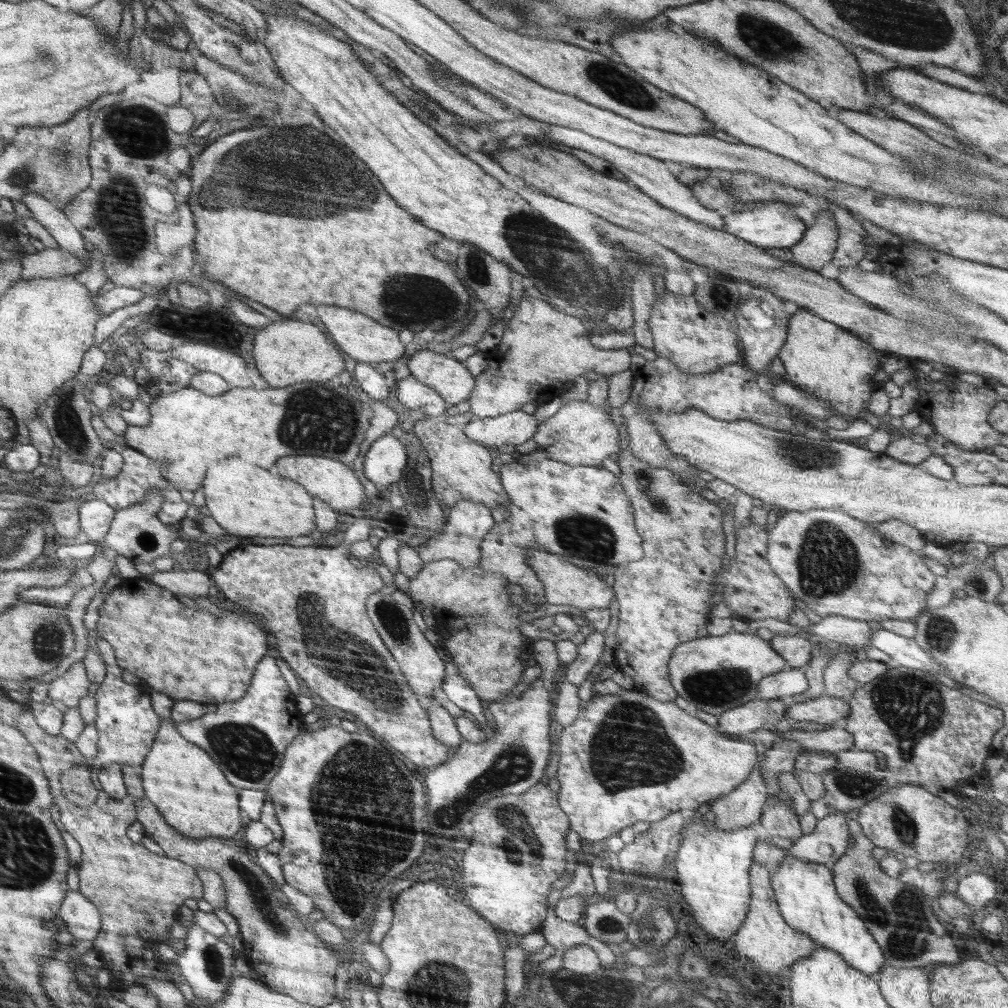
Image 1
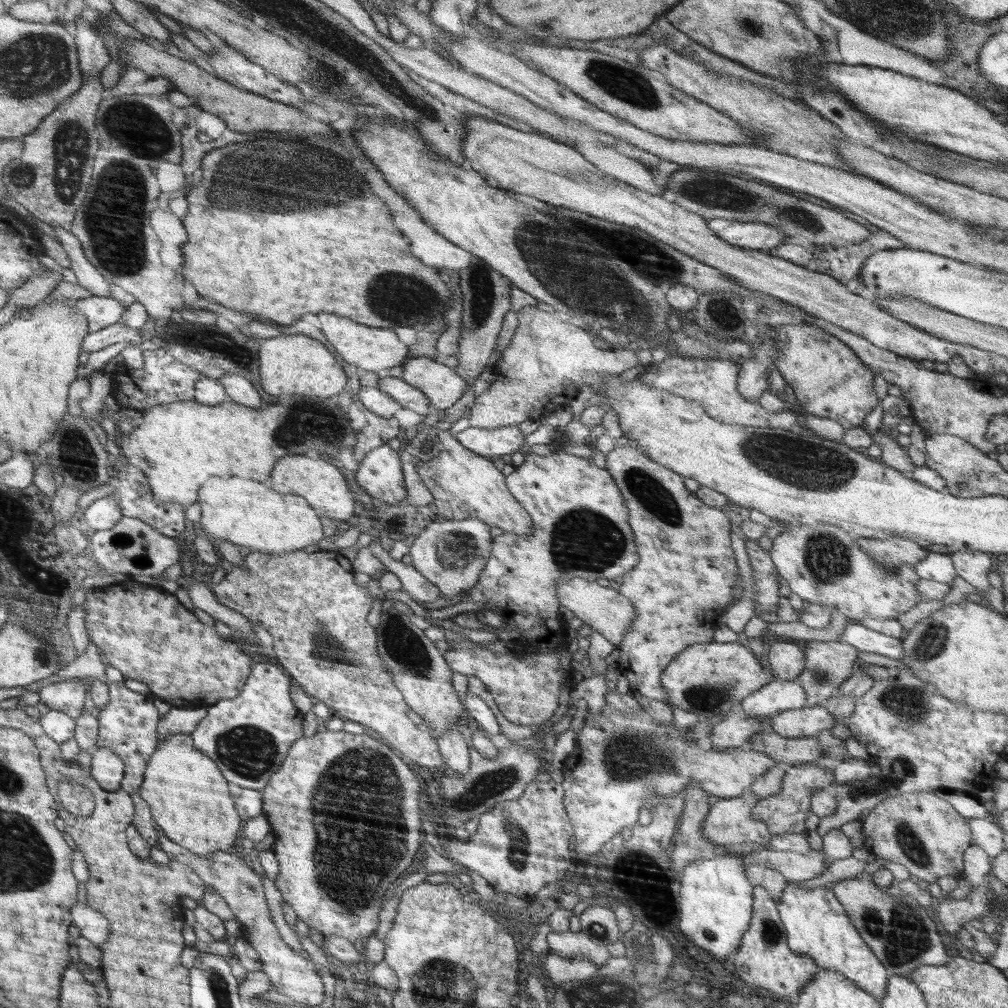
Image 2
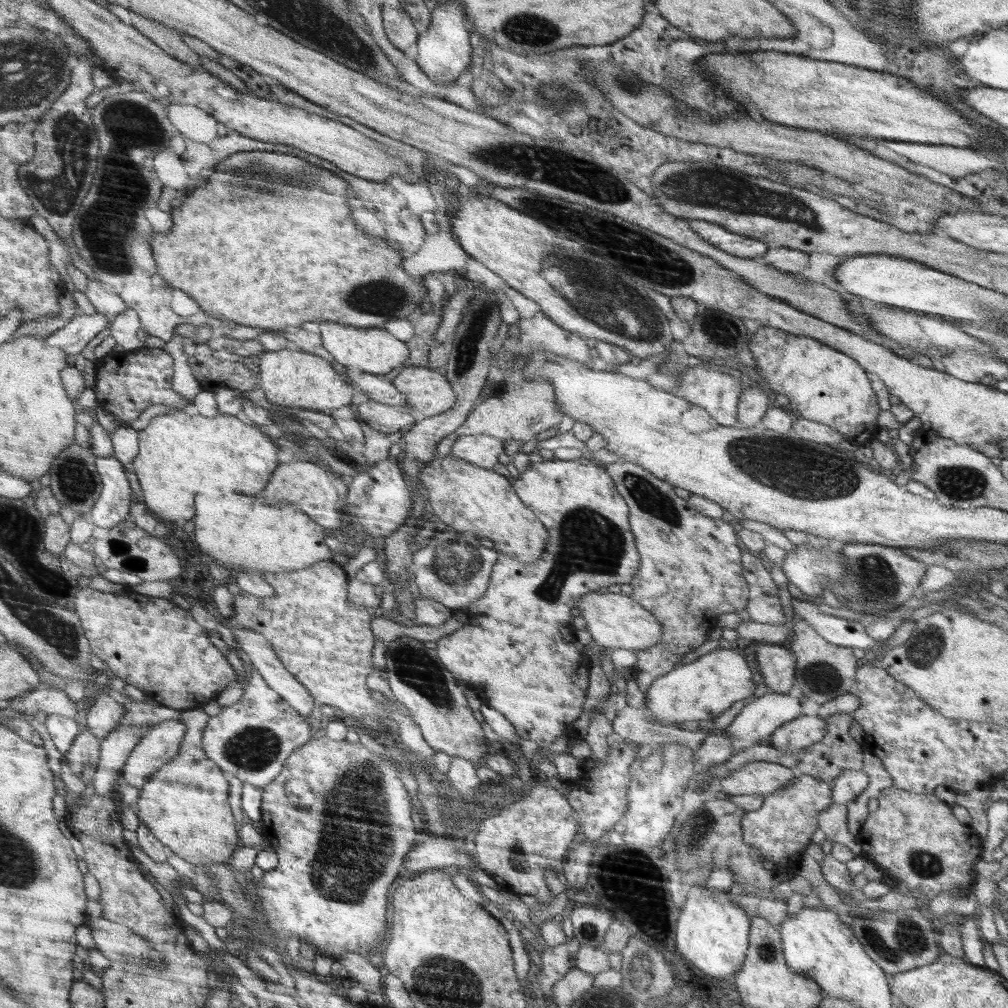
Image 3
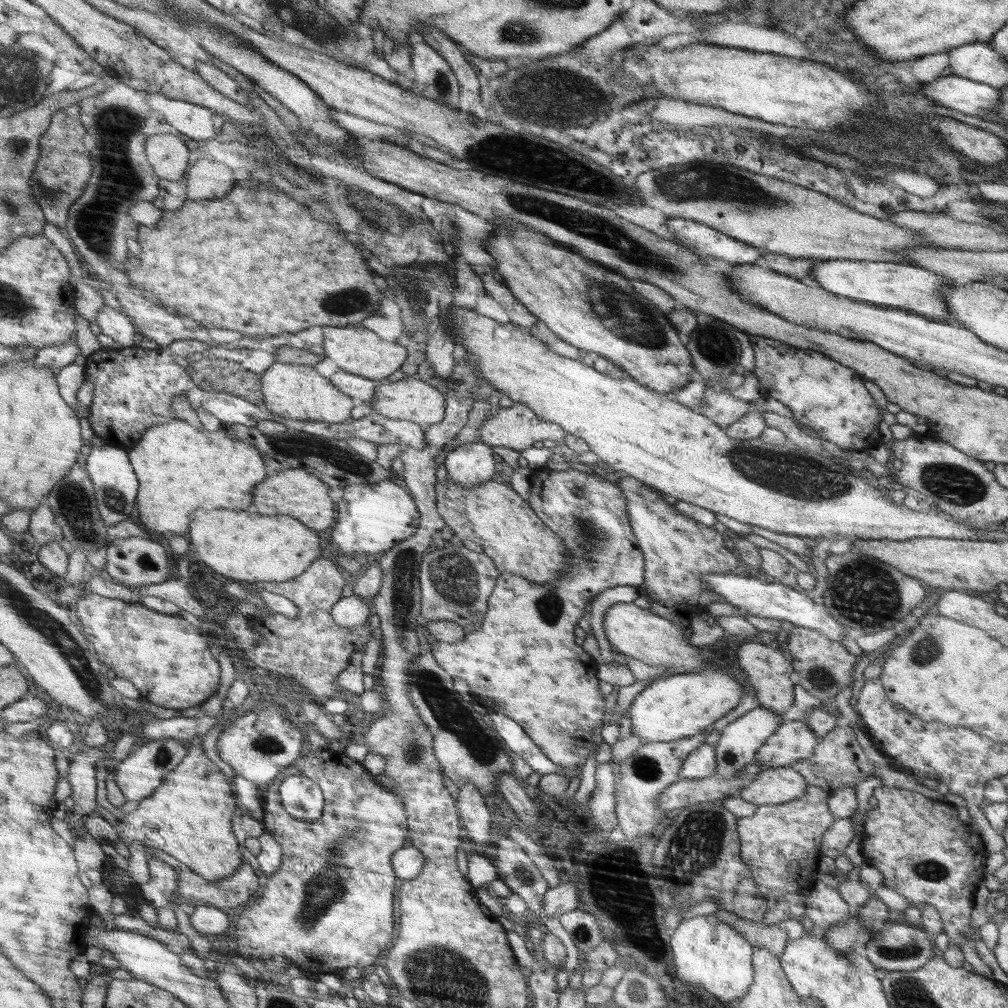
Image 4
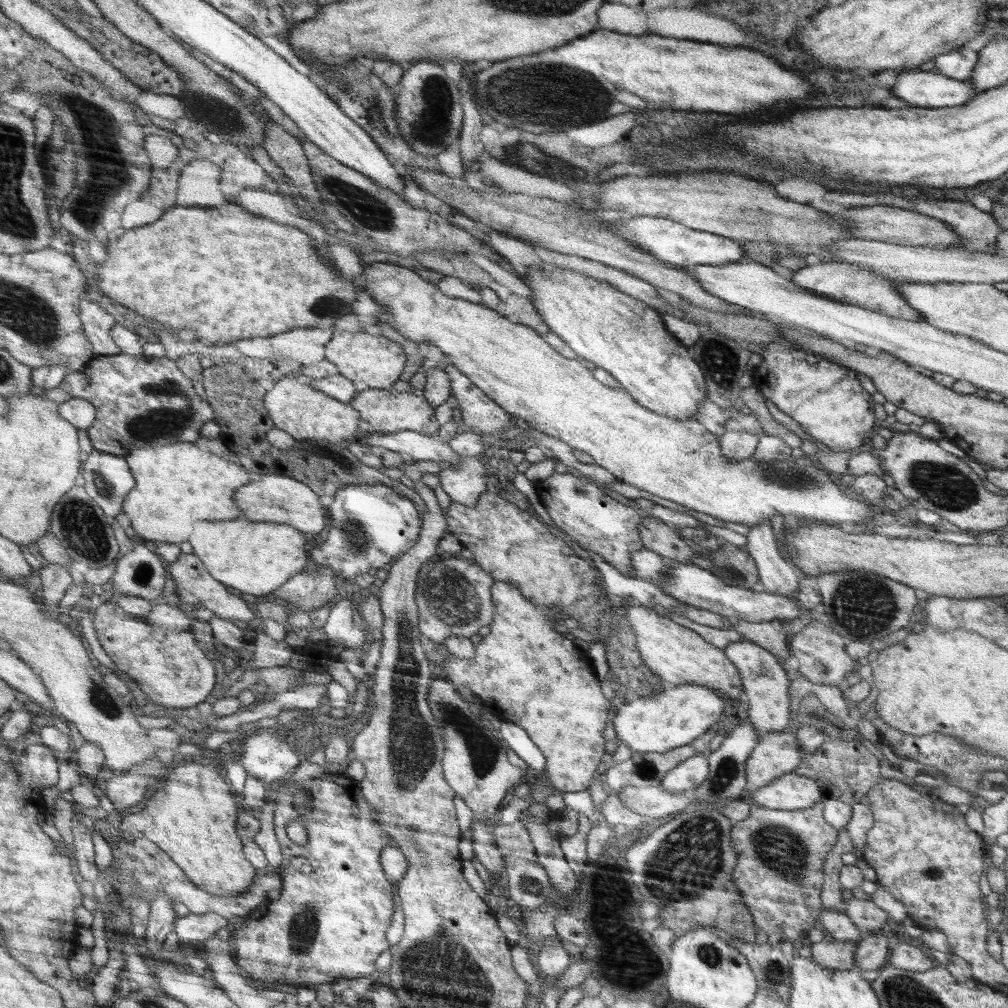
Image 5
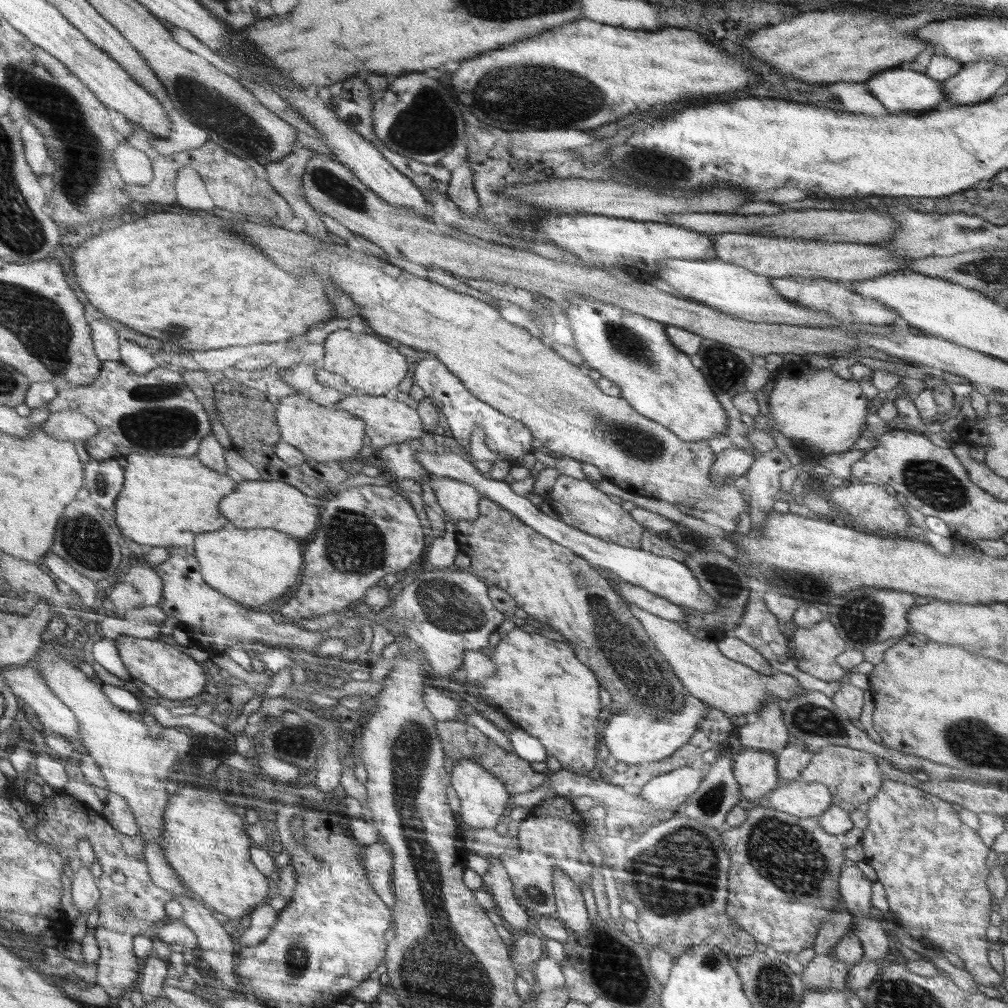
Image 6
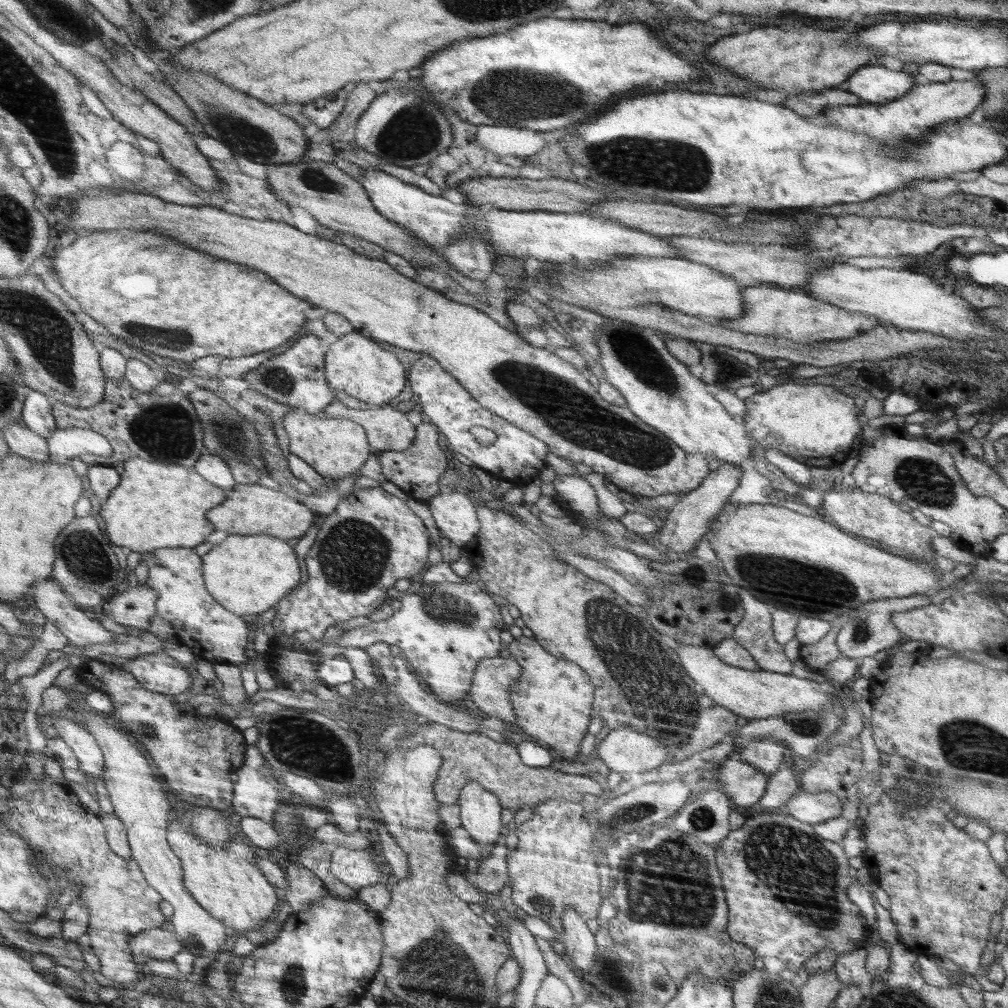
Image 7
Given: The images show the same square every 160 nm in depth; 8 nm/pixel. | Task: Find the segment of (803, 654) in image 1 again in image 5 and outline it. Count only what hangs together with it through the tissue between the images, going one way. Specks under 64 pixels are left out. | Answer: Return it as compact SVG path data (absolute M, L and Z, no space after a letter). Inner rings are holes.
M750 641L731 642L723 650L737 666L743 678L743 686L749 704L748 719L758 731L758 735L764 737L769 733L786 731L788 720L792 715L794 700L789 695L792 682L786 670L780 666L781 662L770 651Z

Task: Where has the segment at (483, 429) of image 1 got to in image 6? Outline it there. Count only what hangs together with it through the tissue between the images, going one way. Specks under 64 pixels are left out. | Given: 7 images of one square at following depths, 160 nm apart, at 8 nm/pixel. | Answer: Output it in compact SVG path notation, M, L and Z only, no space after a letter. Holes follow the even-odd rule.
M448 476L432 478L430 486L444 510L445 520L454 525L459 520L477 520L478 502L481 502L477 487Z

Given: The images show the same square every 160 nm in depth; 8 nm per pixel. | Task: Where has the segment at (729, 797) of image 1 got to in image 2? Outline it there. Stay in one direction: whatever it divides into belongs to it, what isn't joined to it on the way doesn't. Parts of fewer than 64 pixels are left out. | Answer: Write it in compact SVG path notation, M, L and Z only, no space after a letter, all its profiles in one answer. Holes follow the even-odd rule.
M751 791L730 799L720 799L701 822L703 838L714 844L769 844L771 834L764 821L752 819L752 810L759 800Z

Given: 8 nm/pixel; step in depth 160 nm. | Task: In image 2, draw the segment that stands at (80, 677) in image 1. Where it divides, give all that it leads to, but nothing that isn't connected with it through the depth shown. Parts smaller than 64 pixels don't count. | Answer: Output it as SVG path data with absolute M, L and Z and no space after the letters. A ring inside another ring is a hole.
M82 681L52 683L38 691L39 702L43 702L50 709L58 710L76 719L83 713L82 709L88 690L89 685Z

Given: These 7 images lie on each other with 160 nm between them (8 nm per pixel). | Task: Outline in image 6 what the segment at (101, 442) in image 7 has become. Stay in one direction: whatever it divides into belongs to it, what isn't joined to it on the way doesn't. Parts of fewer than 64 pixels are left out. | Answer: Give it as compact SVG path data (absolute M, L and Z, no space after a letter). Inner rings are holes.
M61 410L49 415L43 422L43 431L56 440L82 440L97 436L98 426L90 418L86 418L76 410Z

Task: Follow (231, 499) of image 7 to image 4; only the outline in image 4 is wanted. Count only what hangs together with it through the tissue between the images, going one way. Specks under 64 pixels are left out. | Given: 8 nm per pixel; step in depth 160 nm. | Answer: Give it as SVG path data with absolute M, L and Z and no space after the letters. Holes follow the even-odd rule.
M286 470L266 477L254 488L251 507L266 516L287 514L314 530L326 530L334 522L334 502L328 498L328 485L304 470Z

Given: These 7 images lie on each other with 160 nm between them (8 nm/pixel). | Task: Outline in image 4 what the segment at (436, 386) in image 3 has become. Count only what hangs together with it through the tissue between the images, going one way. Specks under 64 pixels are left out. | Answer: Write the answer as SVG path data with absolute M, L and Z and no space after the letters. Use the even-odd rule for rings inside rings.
M406 375L400 381L382 382L378 386L375 400L368 402L368 405L375 407L386 418L410 420L420 424L423 430L428 430L430 425L438 424L445 418L446 398L417 375Z

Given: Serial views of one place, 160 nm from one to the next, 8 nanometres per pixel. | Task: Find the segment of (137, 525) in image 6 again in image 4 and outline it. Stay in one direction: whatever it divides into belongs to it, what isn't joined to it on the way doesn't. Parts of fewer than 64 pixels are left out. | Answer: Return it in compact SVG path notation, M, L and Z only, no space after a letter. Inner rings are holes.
M180 419L171 420L166 424L155 424L144 434L137 445L129 452L129 459L140 479L140 489L136 504L139 522L150 532L182 535L188 530L188 516L194 510L247 510L253 502L253 490L265 480L266 465L260 457L258 449L249 442L230 438L225 428L218 430L202 430L192 427Z

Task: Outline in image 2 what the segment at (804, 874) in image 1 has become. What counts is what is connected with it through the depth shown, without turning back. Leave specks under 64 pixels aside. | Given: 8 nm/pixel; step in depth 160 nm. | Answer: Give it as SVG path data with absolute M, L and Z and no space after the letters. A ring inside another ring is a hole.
M790 881L777 903L781 921L788 931L789 949L814 959L818 967L833 970L851 980L856 986L881 999L886 994L889 973L860 938L844 907L832 890L826 887L802 890L800 882Z

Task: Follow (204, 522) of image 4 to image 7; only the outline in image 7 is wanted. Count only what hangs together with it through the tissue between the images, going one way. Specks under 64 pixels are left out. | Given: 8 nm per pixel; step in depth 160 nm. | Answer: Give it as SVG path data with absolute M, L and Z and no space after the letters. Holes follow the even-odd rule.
M229 535L202 556L202 560L206 590L238 617L250 614L255 619L274 607L300 580L300 564L288 541L268 535Z

